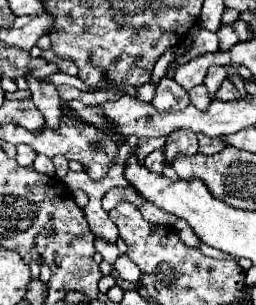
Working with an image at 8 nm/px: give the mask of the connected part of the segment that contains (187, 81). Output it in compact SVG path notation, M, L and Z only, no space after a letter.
M219 51L215 55L213 53L207 53L207 55L201 55L201 57L195 57L189 63L177 67L173 79L183 89L191 89L191 87L203 83L209 67L213 67L213 65L229 65L231 59L233 59L233 53L231 51Z

